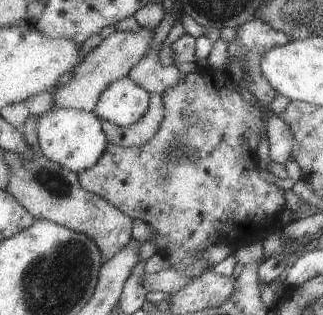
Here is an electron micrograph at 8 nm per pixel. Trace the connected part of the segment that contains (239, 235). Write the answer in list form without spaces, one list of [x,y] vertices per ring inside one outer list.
[[[254,18],[249,22],[246,22],[244,25],[241,25],[238,29],[236,29],[237,34],[232,41],[229,42],[228,45],[228,53],[230,53],[230,59],[238,61],[238,63],[243,68],[243,78],[240,81],[241,85],[245,84],[245,89],[251,94],[255,99],[255,105],[251,105],[249,102],[242,99],[242,95],[240,95],[238,86],[234,85],[234,81],[230,80],[231,85],[223,86],[222,84],[216,85],[218,79],[221,79],[219,74],[215,74],[213,70],[201,70],[199,68],[197,71],[194,71],[190,74],[184,74],[184,79],[178,83],[178,85],[174,85],[174,87],[170,87],[170,89],[166,89],[163,93],[164,105],[166,105],[166,119],[162,122],[160,127],[160,131],[148,141],[141,146],[132,146],[132,147],[124,147],[119,146],[113,143],[109,143],[107,147],[107,152],[102,155],[102,159],[92,167],[91,170],[82,171],[79,173],[79,177],[82,183],[82,187],[86,189],[86,191],[90,191],[95,193],[96,195],[102,196],[104,199],[107,199],[110,203],[113,203],[116,207],[121,208],[125,211],[131,218],[135,220],[142,220],[148,223],[154,231],[156,231],[156,235],[158,235],[158,239],[154,241],[156,247],[158,247],[158,252],[164,254],[165,259],[168,262],[168,266],[173,267],[176,271],[184,271],[184,273],[188,273],[188,275],[192,275],[192,277],[201,276],[206,272],[213,271],[213,264],[207,263],[207,261],[202,258],[201,252],[205,250],[208,246],[220,246],[226,245],[230,247],[232,250],[237,251],[239,248],[244,247],[245,245],[250,245],[250,243],[254,243],[254,241],[263,241],[268,234],[271,232],[278,232],[280,227],[276,226],[278,223],[278,215],[282,215],[282,207],[286,205],[286,199],[284,195],[284,191],[286,189],[282,189],[278,187],[278,185],[274,184],[272,178],[266,173],[263,172],[259,165],[256,165],[256,151],[252,149],[252,165],[250,165],[250,179],[242,179],[242,175],[238,175],[238,171],[234,171],[234,167],[236,167],[236,149],[240,149],[242,145],[244,145],[244,135],[248,132],[258,133],[260,138],[266,137],[266,127],[267,127],[267,113],[266,111],[271,111],[270,103],[276,99],[277,96],[281,94],[270,85],[270,81],[264,77],[264,73],[262,73],[262,59],[264,59],[264,55],[270,51],[270,49],[274,49],[274,47],[278,47],[281,45],[288,45],[288,43],[292,43],[295,39],[285,34],[284,32],[278,31],[275,27],[270,27],[268,23],[262,21],[262,19]]]

